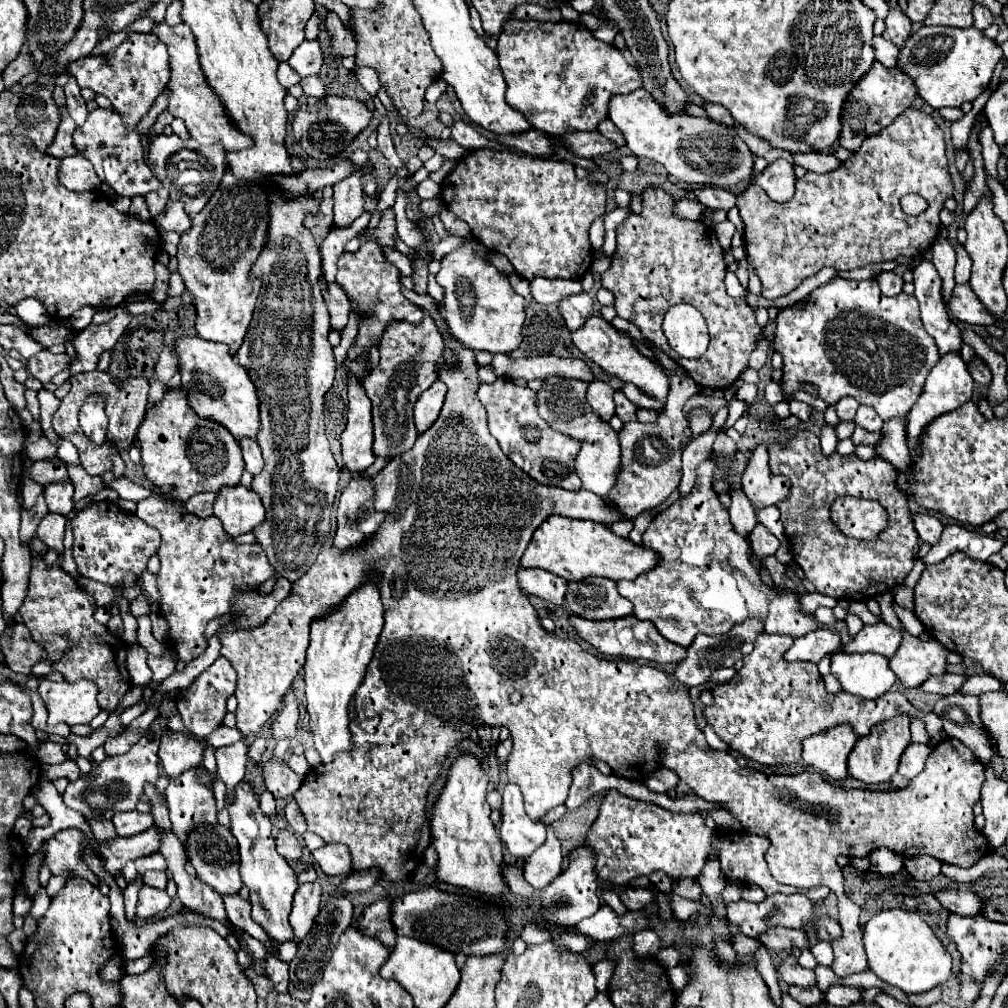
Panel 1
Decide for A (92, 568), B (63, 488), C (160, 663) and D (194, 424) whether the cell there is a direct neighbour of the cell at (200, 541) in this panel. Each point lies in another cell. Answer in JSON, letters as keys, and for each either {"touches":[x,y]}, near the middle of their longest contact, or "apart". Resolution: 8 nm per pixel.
{"A":{"touches":[153,527]},"B":"apart","C":{"touches":[173,652]},"D":{"touches":[170,496]}}

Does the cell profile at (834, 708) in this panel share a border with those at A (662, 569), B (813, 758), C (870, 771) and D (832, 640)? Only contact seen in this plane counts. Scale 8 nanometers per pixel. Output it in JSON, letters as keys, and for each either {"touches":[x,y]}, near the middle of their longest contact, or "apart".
{"A":{"touches":[779,634]},"B":{"touches":[825,730]},"C":{"touches":[885,721]},"D":{"touches":[795,661]}}

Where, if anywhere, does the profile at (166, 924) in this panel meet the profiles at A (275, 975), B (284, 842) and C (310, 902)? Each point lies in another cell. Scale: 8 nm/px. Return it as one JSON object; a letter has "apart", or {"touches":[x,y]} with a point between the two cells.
{"A":"apart","B":"apart","C":"apart"}

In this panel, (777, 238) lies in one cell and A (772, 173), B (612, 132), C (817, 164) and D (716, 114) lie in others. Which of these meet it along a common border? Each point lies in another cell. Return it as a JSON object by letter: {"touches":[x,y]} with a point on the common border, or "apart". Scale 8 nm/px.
{"A":{"touches":[770,197]},"B":"apart","C":{"touches":[826,171]},"D":"apart"}

